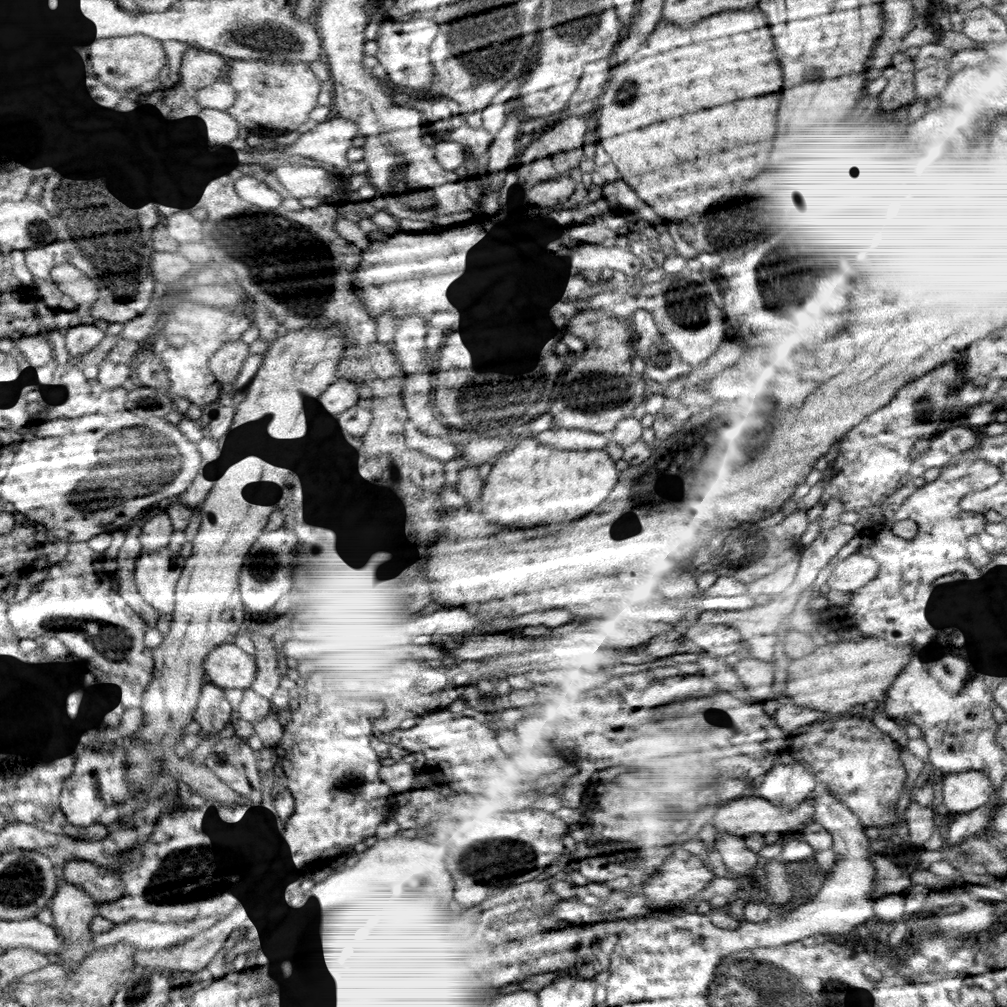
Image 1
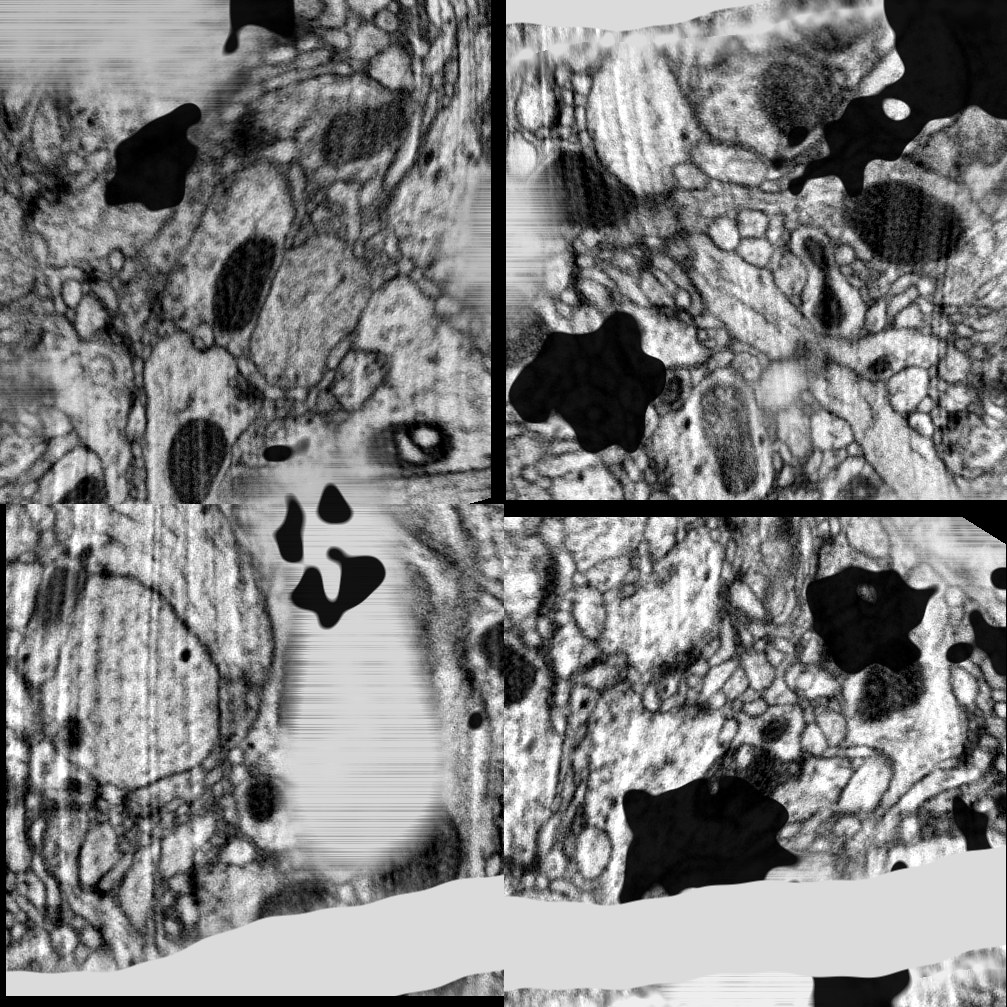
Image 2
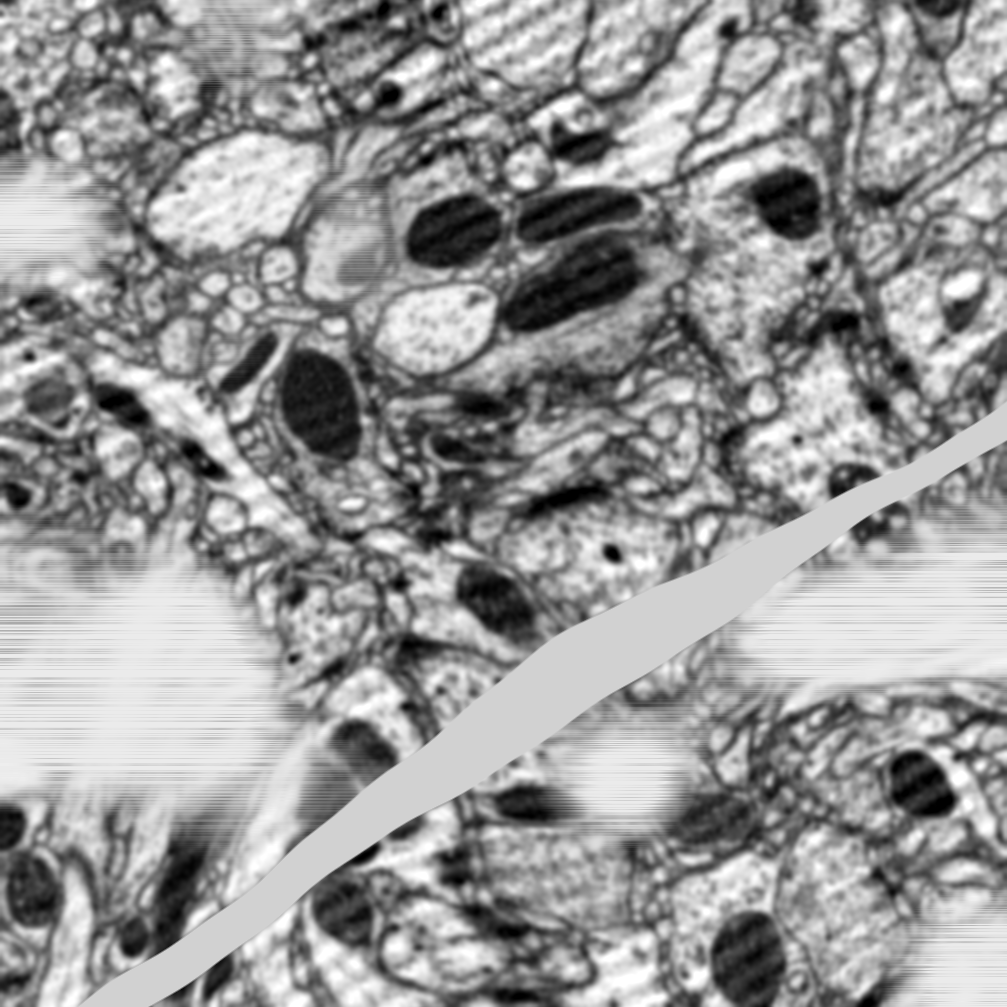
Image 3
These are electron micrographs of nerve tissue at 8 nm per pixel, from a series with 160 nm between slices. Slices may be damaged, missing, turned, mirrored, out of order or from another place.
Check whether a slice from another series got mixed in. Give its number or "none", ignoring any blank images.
none

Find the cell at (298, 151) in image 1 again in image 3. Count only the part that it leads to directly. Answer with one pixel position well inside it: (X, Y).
(182, 4)

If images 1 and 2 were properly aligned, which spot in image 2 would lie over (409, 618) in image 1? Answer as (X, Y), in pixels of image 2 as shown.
(952, 223)

